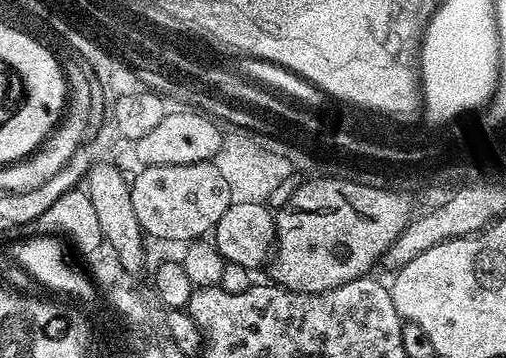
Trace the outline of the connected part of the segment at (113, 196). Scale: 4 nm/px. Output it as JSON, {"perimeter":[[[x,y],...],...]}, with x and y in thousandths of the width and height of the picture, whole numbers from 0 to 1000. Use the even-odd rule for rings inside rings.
{"perimeter":[[[215,450],[192,453],[178,469],[168,497],[168,531],[184,567],[186,592],[192,595],[209,687],[235,732],[233,754],[267,774],[291,735],[291,701],[283,693],[287,659],[271,617],[271,592],[263,587],[263,550],[253,497],[245,494],[235,469],[215,458]]]}

